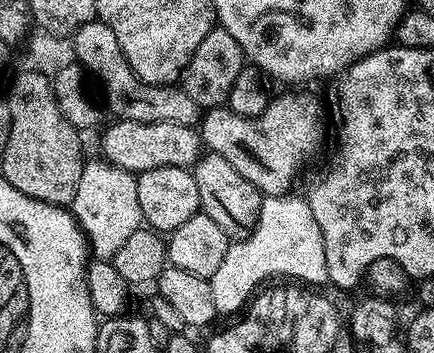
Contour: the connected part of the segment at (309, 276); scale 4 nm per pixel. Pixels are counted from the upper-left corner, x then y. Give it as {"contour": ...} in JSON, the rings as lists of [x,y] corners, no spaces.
{"contour":[[[292,195],[264,196],[260,201],[256,229],[248,235],[247,240],[229,243],[226,258],[222,258],[222,266],[218,266],[218,270],[214,270],[210,277],[210,290],[214,293],[217,313],[239,313],[257,291],[256,284],[263,285],[268,282],[263,280],[268,280],[271,276],[293,276],[296,279],[293,281],[303,282],[308,286],[320,286],[316,284],[323,285],[327,281],[322,230],[318,222],[314,222],[314,214],[307,199],[300,197],[299,200]]]}

